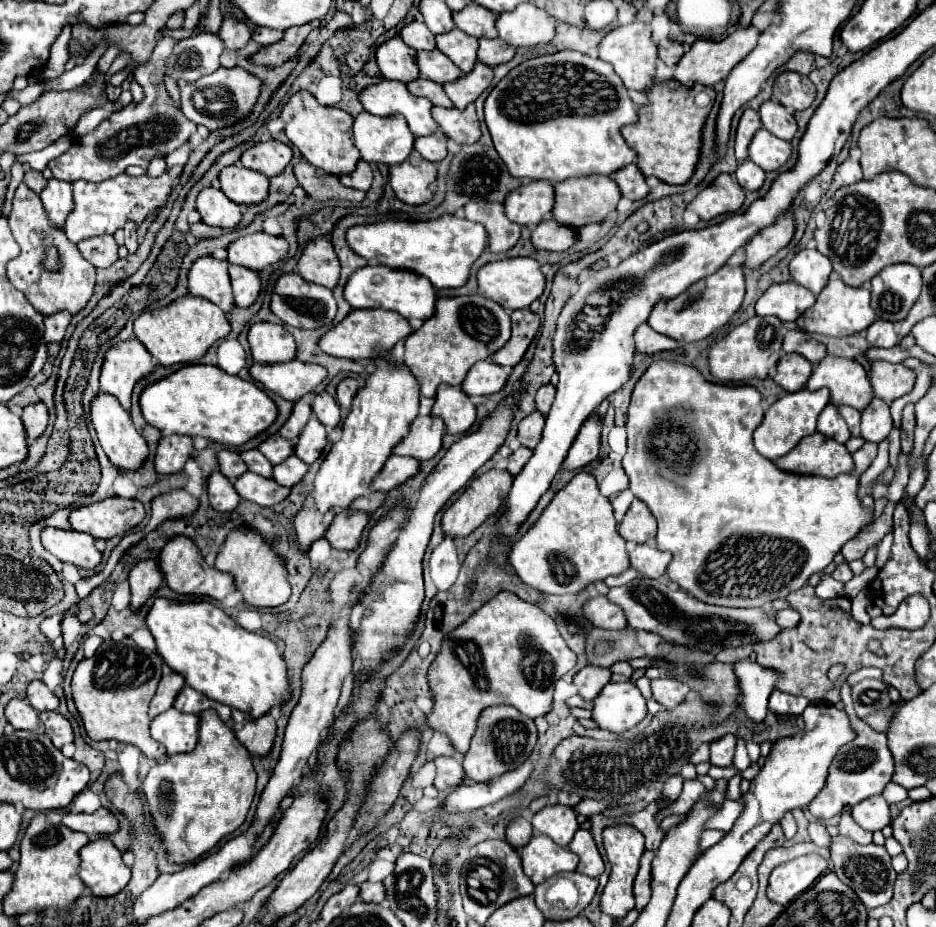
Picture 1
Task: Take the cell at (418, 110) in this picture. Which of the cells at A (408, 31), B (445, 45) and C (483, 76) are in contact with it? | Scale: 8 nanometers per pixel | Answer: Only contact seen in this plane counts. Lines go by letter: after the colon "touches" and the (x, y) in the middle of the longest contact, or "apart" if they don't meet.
A: apart
B: apart
C: apart

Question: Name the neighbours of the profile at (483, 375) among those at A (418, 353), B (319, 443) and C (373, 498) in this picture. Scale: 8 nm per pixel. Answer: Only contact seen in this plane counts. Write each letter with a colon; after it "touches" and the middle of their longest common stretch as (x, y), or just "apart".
A: touches (471, 367)
B: apart
C: apart

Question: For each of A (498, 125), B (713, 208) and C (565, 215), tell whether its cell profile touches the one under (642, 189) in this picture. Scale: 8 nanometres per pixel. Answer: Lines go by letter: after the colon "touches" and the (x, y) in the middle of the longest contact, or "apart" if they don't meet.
A: touches (623, 167)
B: apart
C: touches (617, 184)

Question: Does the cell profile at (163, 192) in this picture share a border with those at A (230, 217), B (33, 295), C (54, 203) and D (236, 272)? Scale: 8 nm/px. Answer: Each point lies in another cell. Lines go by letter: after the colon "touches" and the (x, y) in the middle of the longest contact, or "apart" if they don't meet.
A: apart
B: touches (67, 237)
C: touches (74, 205)
D: apart

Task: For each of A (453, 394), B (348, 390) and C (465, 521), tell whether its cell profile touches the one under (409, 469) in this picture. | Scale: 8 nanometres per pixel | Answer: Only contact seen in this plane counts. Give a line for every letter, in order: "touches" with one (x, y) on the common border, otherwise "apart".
A: apart
B: apart
C: apart

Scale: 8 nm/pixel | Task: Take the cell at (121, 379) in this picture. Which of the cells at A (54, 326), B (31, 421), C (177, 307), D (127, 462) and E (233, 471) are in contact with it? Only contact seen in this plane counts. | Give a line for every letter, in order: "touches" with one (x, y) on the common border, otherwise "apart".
A: apart
B: apart
C: touches (145, 349)
D: touches (117, 401)
E: apart

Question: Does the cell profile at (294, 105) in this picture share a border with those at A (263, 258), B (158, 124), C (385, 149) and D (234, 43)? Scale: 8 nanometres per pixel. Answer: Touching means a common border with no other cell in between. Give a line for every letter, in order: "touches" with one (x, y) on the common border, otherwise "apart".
A: apart
B: apart
C: touches (354, 141)
D: apart

